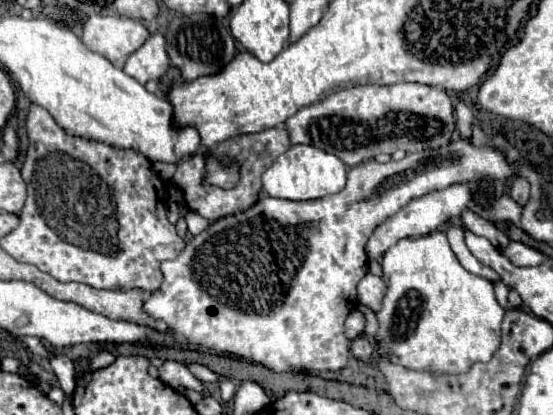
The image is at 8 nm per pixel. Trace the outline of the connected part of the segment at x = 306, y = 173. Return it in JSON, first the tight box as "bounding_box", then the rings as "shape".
{"bounding_box":[261,146,345,200],"shape":[[[291,146],[285,154],[281,154],[269,170],[263,172],[261,182],[263,190],[273,196],[273,198],[283,198],[283,200],[313,200],[313,198],[323,198],[335,192],[341,192],[345,188],[345,164],[333,156],[327,154],[315,146]]]}

